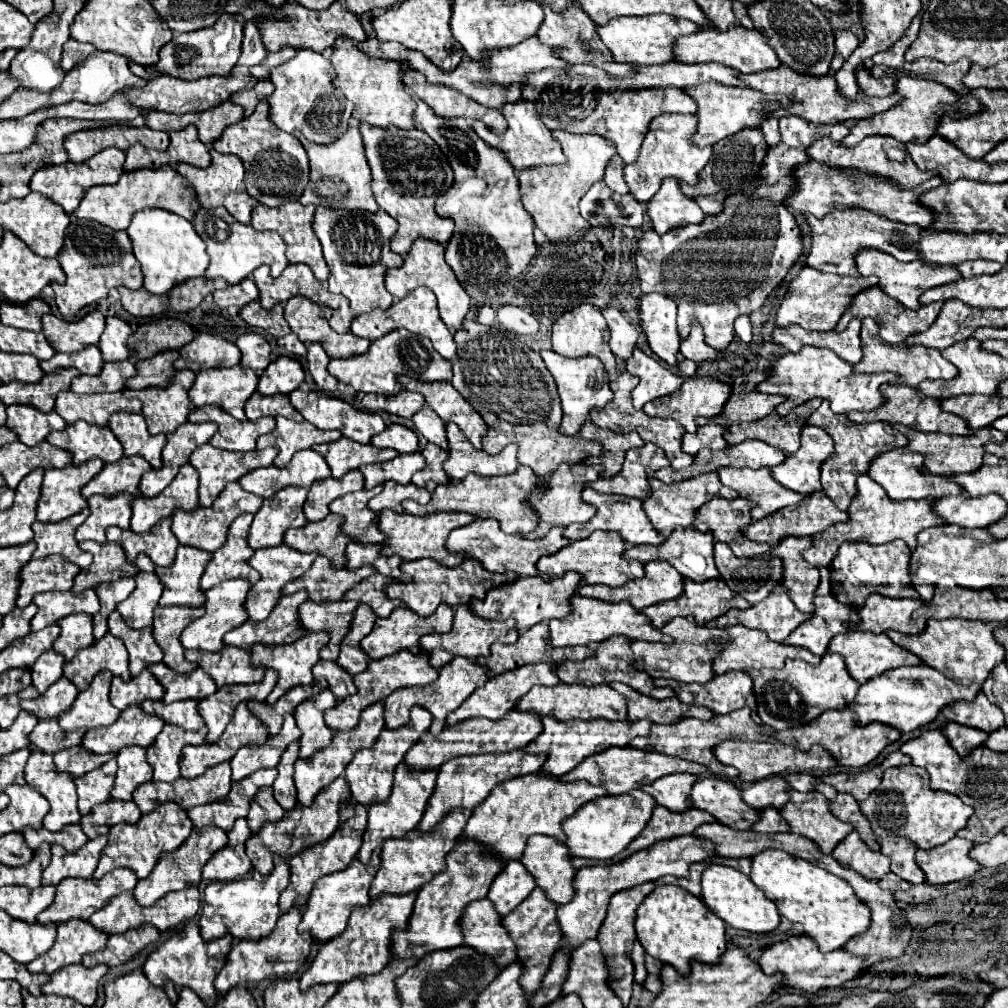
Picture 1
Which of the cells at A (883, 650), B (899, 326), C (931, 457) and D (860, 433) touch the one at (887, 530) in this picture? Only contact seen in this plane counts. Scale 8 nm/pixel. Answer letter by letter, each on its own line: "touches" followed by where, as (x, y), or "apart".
A: apart
B: apart
C: apart
D: touches (857, 489)

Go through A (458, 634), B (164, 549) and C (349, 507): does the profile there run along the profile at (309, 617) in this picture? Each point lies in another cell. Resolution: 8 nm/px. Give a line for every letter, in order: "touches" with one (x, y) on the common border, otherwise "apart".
A: apart
B: apart
C: apart

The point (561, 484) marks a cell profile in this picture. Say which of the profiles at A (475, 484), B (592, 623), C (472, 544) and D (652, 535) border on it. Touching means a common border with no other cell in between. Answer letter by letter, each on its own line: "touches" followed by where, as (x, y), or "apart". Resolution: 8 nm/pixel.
A: touches (535, 510)
B: apart
C: touches (543, 536)
D: touches (590, 505)

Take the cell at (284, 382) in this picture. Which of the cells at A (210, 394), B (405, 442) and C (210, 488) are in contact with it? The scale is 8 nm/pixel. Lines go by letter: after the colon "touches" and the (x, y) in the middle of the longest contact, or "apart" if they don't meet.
A: touches (257, 382)
B: apart
C: apart

